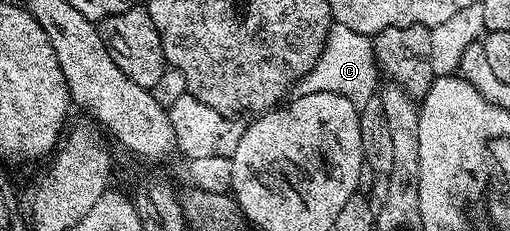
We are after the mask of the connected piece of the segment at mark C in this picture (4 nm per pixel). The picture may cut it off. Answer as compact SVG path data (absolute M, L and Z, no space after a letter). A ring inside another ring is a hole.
M333 23L318 62L304 75L298 88L301 93L342 94L342 98L350 98L350 102L363 106L371 96L377 95L376 76L378 77L378 65L371 39L358 34L358 30L350 30L350 26Z

